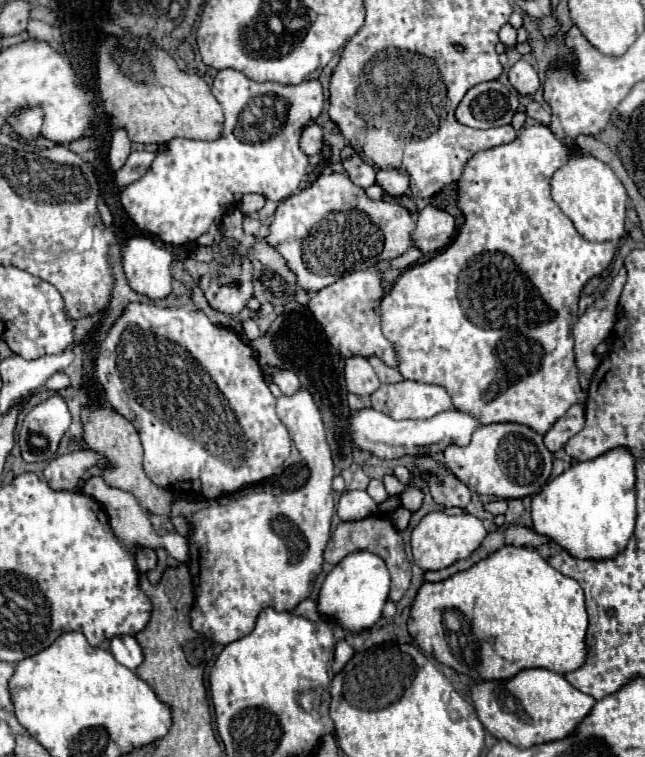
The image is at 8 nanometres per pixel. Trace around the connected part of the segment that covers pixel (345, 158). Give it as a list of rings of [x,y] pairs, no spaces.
[[[346,146],[342,150],[342,166],[348,172],[350,180],[356,186],[360,186],[360,188],[368,188],[368,186],[372,186],[376,182],[376,170],[374,170],[374,166],[370,166],[368,162],[364,162],[360,158],[360,154],[354,148],[350,148],[350,146]]]

